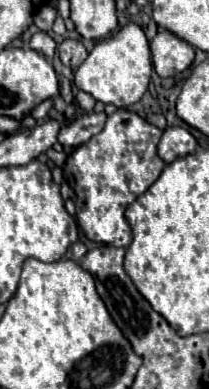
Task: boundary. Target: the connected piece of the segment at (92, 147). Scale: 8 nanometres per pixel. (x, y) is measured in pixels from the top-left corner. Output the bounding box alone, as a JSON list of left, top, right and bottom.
[63,107,165,247]

